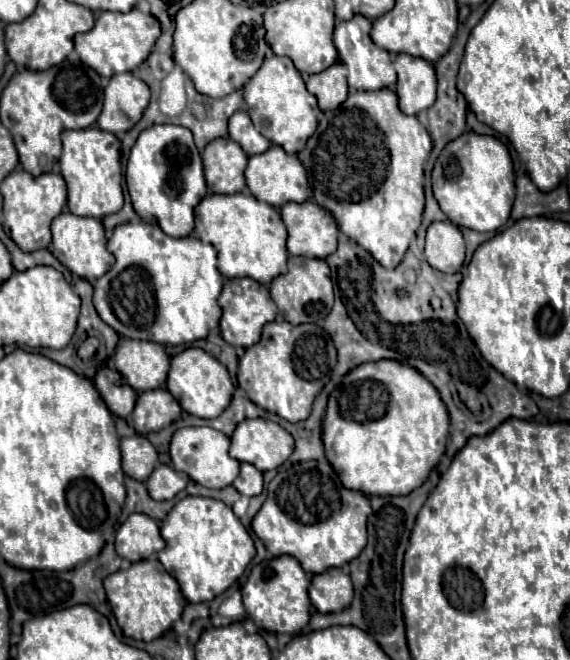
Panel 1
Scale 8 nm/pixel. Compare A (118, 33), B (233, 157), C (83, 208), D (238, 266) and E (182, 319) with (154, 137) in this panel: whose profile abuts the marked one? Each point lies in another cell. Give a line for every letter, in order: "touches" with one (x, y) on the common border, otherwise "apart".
A: apart
B: touches (203, 173)
C: touches (123, 180)
D: touches (193, 213)
E: touches (163, 230)

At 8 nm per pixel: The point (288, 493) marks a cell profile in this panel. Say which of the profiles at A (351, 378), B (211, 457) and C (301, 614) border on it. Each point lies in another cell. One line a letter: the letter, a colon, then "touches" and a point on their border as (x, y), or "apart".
A: touches (341, 482)
B: apart
C: touches (296, 560)

